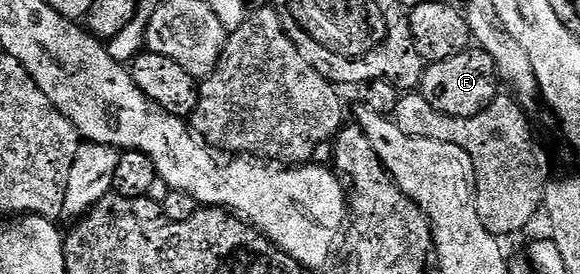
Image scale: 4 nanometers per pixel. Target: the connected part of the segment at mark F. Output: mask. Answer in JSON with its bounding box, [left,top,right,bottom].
[419,48,499,120]

